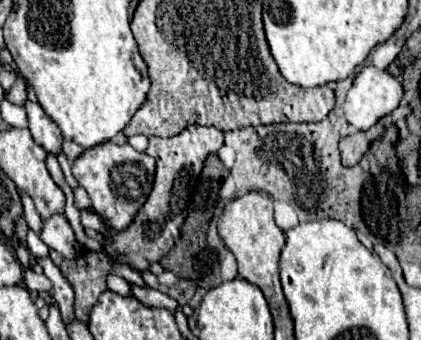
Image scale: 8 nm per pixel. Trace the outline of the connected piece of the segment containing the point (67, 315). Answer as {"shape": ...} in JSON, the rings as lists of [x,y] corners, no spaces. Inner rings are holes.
{"shape":[[[50,256],[36,258],[36,262],[44,268],[44,274],[52,282],[52,292],[54,292],[54,298],[56,298],[56,302],[60,306],[62,320],[72,322],[74,320],[74,310],[72,310],[72,306],[74,306],[74,290],[72,290],[70,282],[62,274],[62,270],[50,260]]]}

